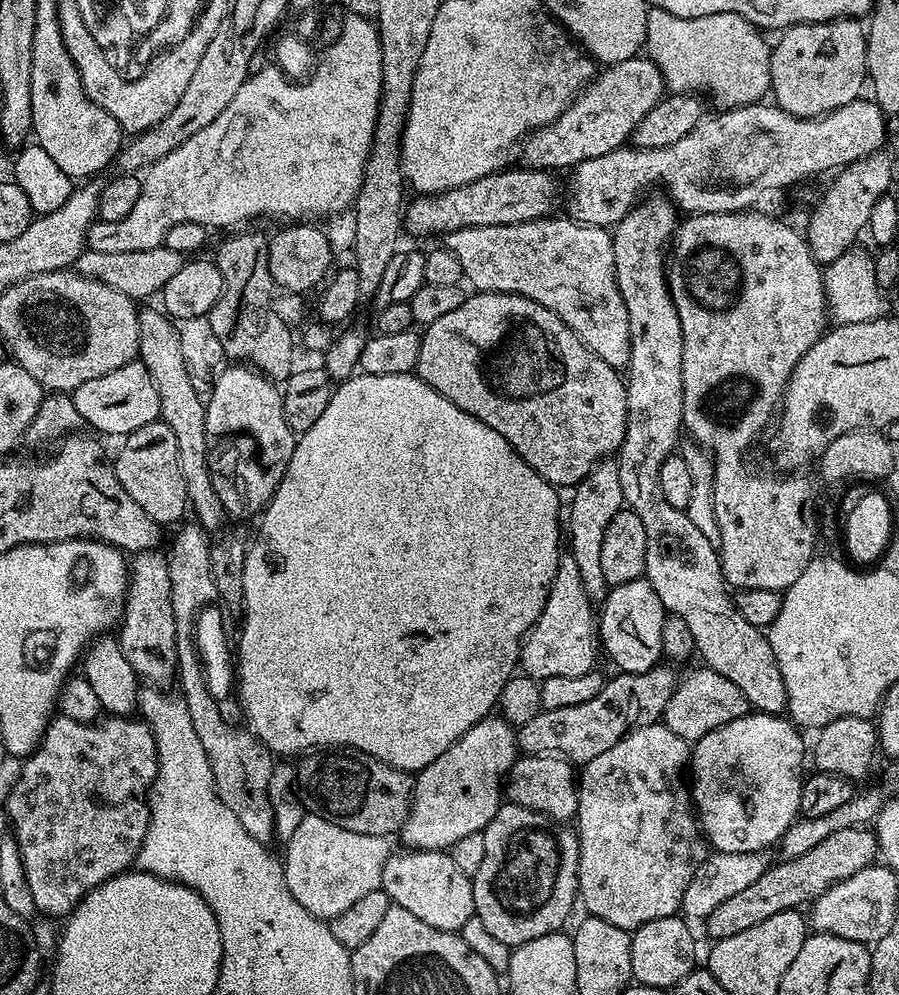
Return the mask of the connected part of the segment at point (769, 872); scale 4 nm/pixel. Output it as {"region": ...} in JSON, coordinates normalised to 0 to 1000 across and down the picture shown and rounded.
{"region":[[[961,830],[932,834],[923,842],[910,846],[905,854],[892,858],[892,862],[871,863],[860,867],[850,875],[848,882],[843,882],[843,886],[830,890],[830,894],[816,898],[816,903],[808,903],[803,911],[788,920],[785,932],[789,946],[812,943],[812,939],[825,939],[825,935],[834,935],[834,931],[843,931],[843,927],[852,927],[852,923],[861,923],[861,919],[890,915],[902,910],[920,892],[967,871],[973,865],[970,863],[976,863],[976,860],[973,835]]]}

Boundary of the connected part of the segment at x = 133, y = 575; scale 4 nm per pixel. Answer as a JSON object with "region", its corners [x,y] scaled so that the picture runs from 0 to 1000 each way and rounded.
{"region":[[[181,554],[152,555],[146,560],[131,642],[136,657],[140,657],[140,665],[149,669],[151,678],[161,688],[182,693],[190,683],[192,686],[197,682],[194,605],[189,605],[189,573]]]}

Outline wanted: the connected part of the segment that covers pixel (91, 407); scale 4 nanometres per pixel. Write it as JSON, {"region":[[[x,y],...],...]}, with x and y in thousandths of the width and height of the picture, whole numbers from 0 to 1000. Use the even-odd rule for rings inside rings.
{"region":[[[155,360],[111,380],[92,384],[80,392],[78,397],[82,412],[87,412],[90,423],[120,438],[137,440],[154,432],[156,428],[178,421],[178,401],[176,392],[171,392],[171,380],[167,380],[167,372],[162,372]]]}

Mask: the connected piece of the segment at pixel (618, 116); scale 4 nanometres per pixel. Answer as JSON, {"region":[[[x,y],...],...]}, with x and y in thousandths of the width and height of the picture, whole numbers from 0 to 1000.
{"region":[[[709,54],[696,61],[675,65],[636,102],[636,106],[621,119],[616,119],[616,123],[604,125],[583,138],[581,142],[582,168],[602,171],[620,171],[618,169],[635,171],[642,165],[652,163],[656,159],[670,159],[670,155],[679,155],[683,151],[695,148],[702,142],[703,132],[714,123],[714,119],[719,119],[719,115],[723,115],[723,111],[727,111],[727,107],[733,101],[739,99],[740,95],[736,74],[720,55]]]}

